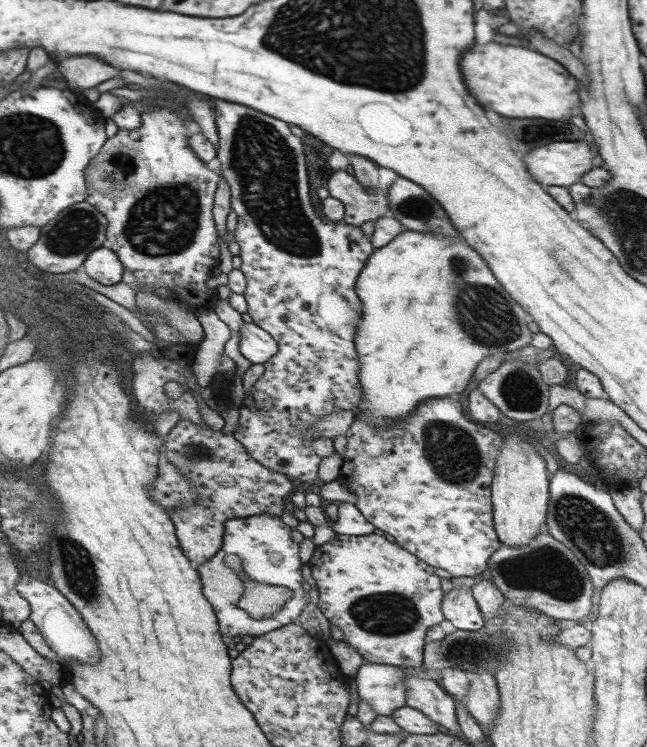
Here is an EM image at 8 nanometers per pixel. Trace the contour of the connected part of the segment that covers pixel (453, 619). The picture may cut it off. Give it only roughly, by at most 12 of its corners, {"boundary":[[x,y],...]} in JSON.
{"boundary":[[455,588],[442,601],[457,630],[480,630],[486,617],[470,590]]}

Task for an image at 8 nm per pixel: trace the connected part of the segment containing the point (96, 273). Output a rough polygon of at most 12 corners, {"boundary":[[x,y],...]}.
{"boundary":[[109,246],[95,250],[84,268],[106,286],[124,280],[126,265]]}

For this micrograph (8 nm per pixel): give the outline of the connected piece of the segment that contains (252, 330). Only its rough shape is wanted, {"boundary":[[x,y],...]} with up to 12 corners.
{"boundary":[[257,323],[240,329],[239,350],[251,364],[264,364],[278,343]]}

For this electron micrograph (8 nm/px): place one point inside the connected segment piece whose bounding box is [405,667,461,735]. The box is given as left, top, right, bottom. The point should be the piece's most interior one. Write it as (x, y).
(425, 695)

